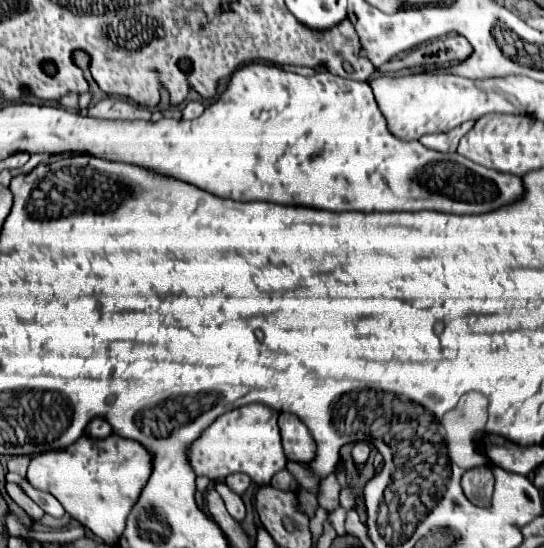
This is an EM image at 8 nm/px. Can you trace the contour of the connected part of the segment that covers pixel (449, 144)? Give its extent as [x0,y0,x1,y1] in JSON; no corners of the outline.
[419,121,473,153]

